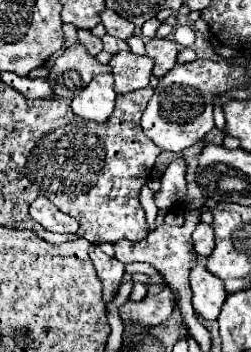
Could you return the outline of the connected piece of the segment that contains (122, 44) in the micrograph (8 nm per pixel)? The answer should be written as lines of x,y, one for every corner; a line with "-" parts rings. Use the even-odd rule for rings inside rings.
105,35
105,37
103,37
103,47
105,47
105,51
109,51
109,53
119,53
119,51
127,51
127,49
129,49
127,41
119,41
119,39
111,37
111,35

